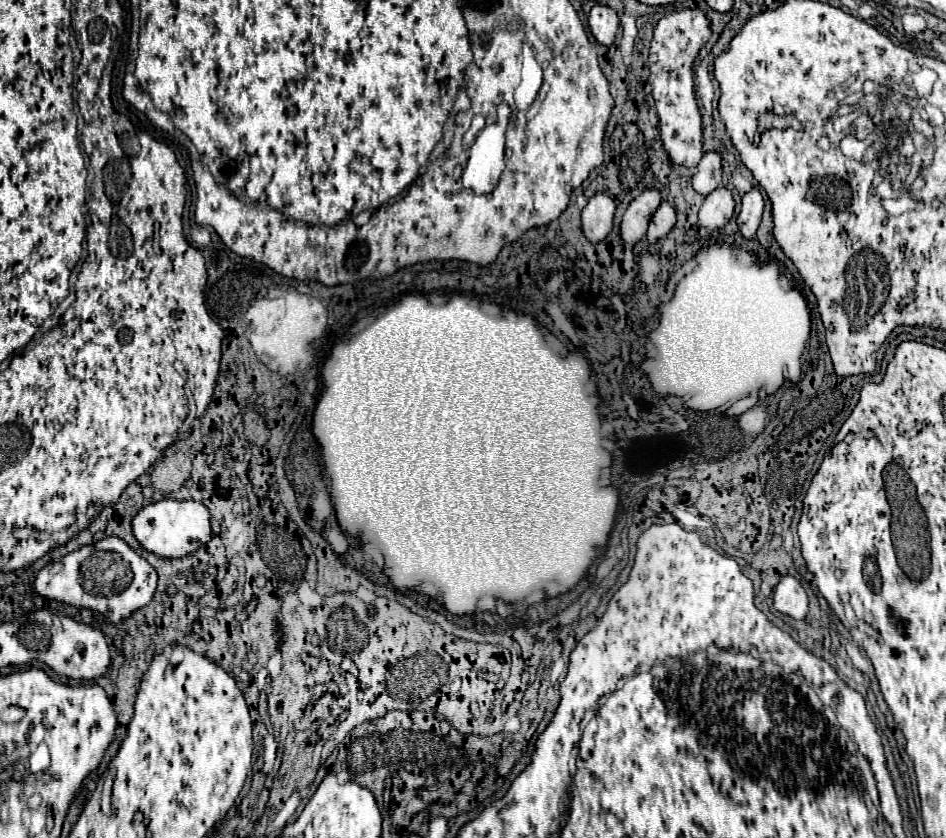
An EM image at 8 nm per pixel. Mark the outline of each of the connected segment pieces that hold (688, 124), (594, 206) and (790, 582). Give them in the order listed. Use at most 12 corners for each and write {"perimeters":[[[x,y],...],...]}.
{"perimeters":[[[701,10],[661,18],[649,82],[669,158],[693,168],[703,122],[693,60],[713,36]],[[595,194],[583,208],[583,234],[601,242],[613,228],[615,200]],[[783,576],[773,608],[795,620],[807,614],[807,594],[793,576]]]}

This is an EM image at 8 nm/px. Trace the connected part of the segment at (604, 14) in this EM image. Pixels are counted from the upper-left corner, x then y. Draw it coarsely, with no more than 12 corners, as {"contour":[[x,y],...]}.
{"contour":[[593,6],[589,28],[599,44],[611,46],[619,30],[617,12]]}

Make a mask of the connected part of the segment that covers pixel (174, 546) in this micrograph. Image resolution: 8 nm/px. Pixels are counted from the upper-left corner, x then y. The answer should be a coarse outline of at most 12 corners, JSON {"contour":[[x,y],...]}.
{"contour":[[163,498],[131,520],[139,544],[183,558],[211,538],[209,510]]}

